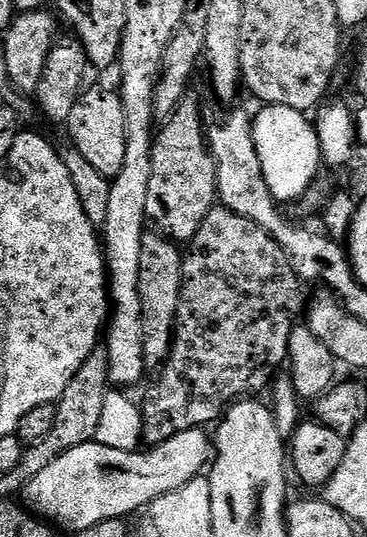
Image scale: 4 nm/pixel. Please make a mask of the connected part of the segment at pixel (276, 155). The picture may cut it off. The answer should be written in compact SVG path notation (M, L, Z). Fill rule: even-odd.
M290 106L261 107L252 120L252 137L258 150L258 162L262 162L262 174L270 194L281 205L299 201L315 184L322 172L320 147L316 125L305 113L290 110Z

